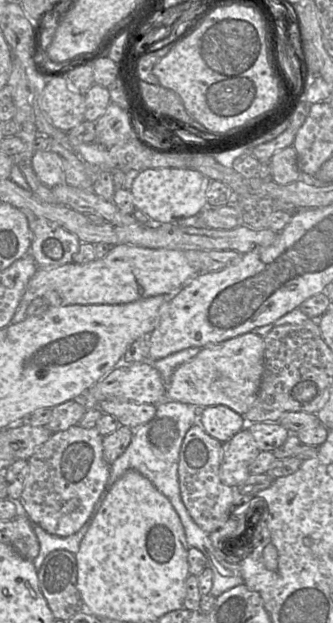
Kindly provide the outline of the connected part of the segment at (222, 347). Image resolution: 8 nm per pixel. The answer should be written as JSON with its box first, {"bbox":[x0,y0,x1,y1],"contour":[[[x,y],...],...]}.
{"bbox":[165,332,264,415],"contour":[[[254,332],[201,348],[193,359],[174,371],[166,387],[165,400],[202,407],[224,405],[243,415],[257,398],[264,371],[264,352],[264,338]]]}

